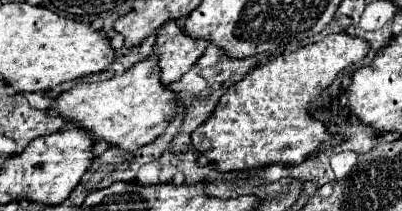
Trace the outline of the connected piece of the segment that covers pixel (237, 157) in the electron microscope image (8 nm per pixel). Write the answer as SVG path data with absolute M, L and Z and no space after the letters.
M331 33L325 39L305 45L297 49L295 53L283 53L267 63L261 63L253 71L249 71L235 87L229 87L225 95L219 99L211 119L207 119L201 127L191 133L193 147L203 153L211 163L219 167L219 171L237 171L237 169L253 169L261 165L273 165L273 163L287 163L287 165L299 165L305 159L319 155L327 149L339 147L347 141L341 133L329 133L327 125L323 121L317 121L309 113L309 103L321 97L321 93L331 85L331 81L347 67L357 61L361 61L369 51L369 41L361 37L353 37L347 33Z

